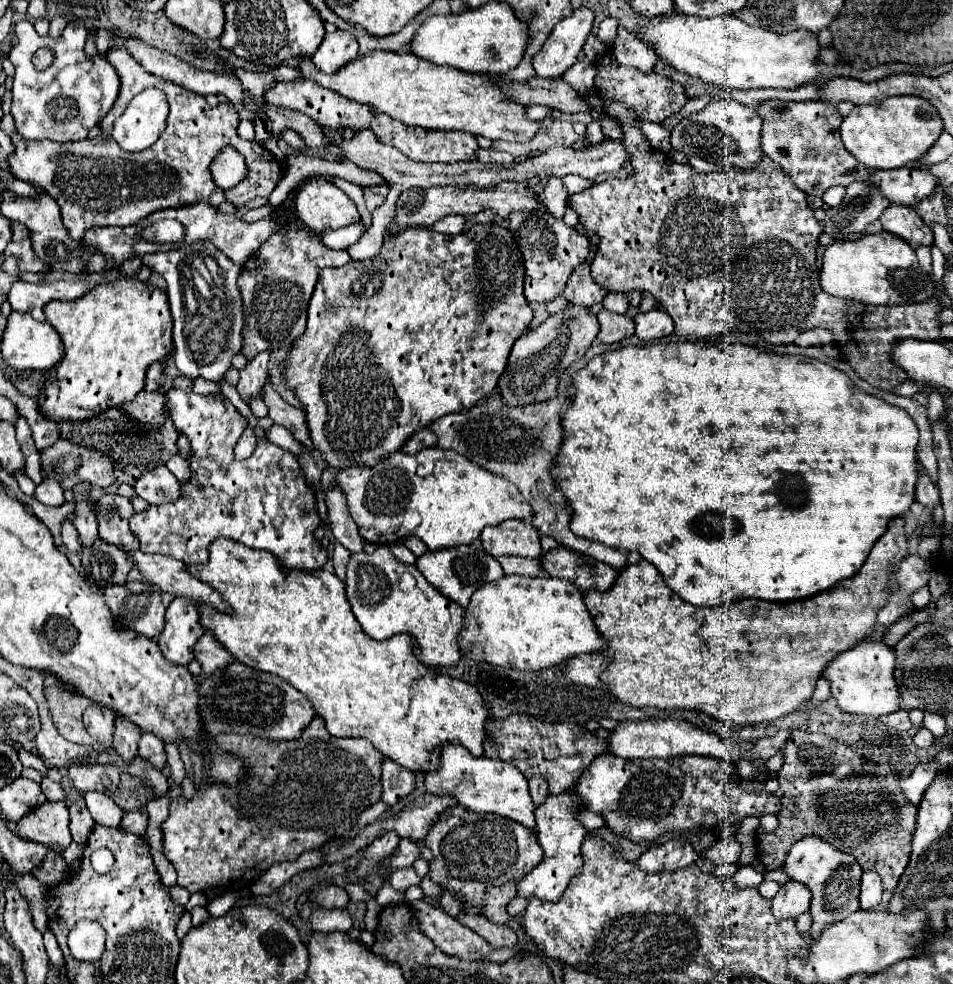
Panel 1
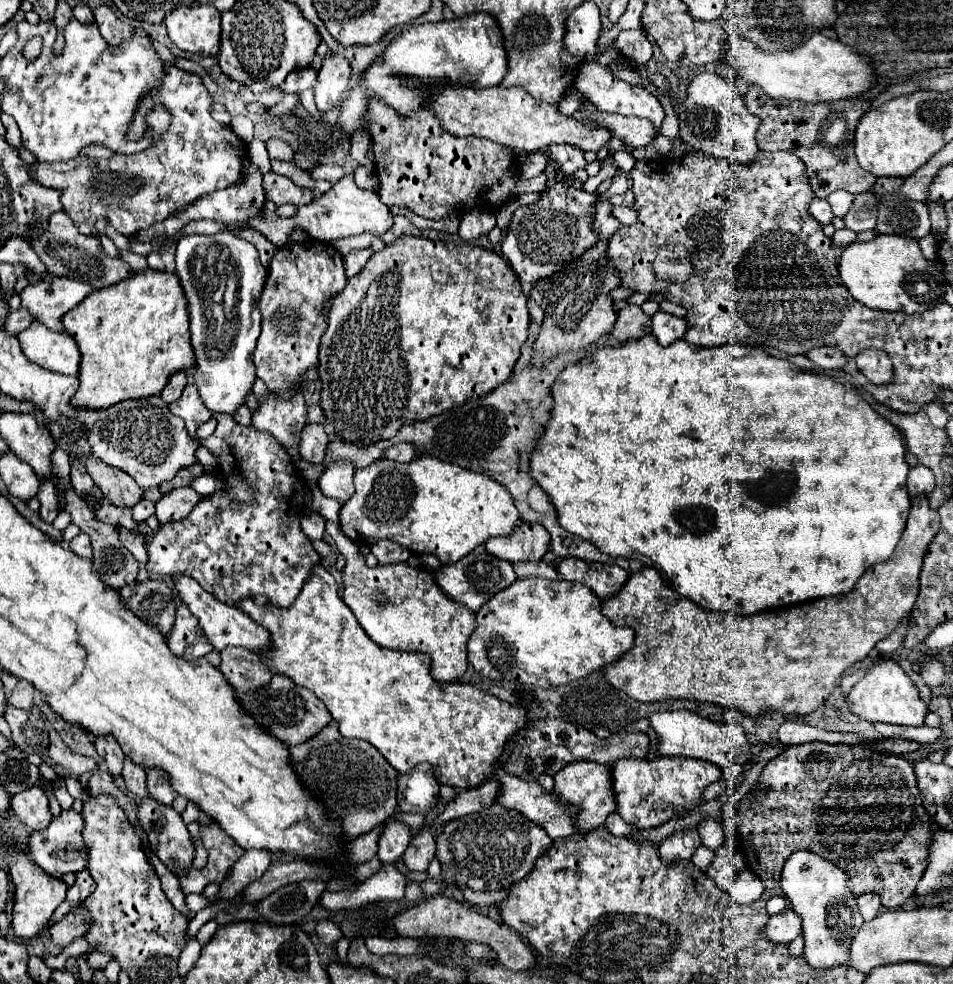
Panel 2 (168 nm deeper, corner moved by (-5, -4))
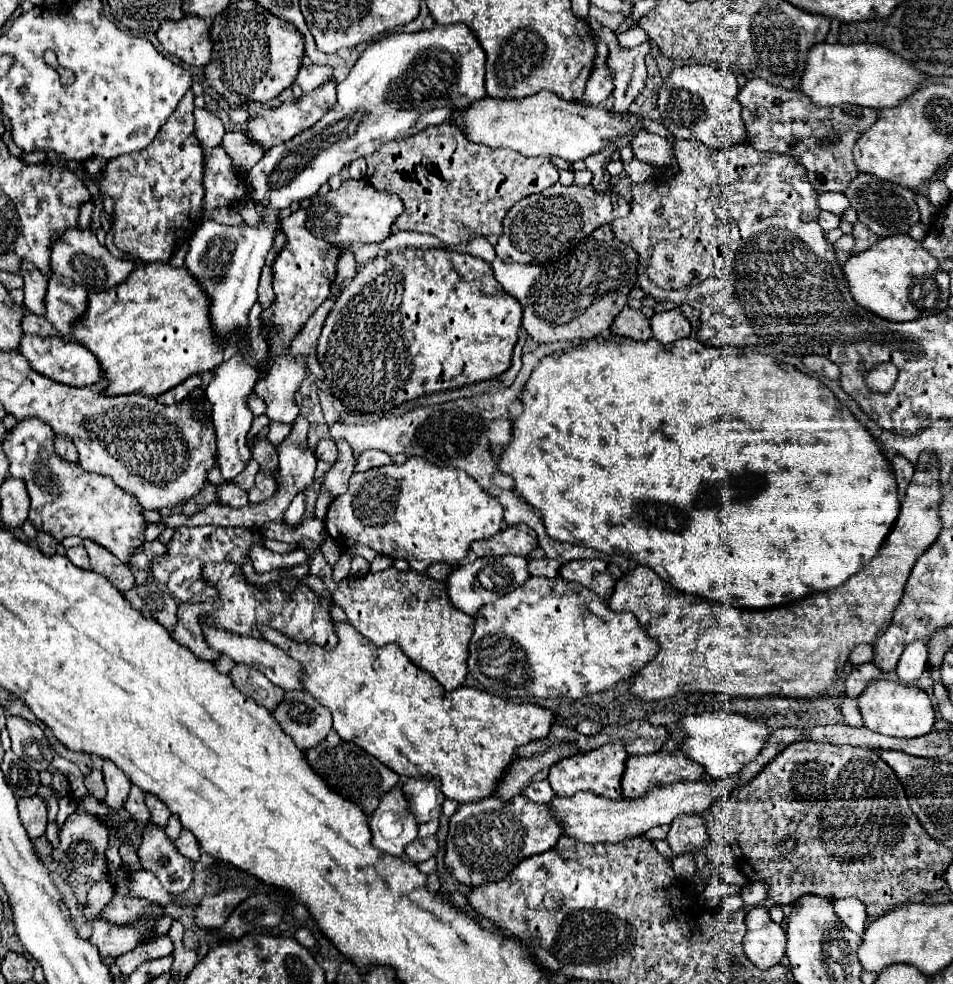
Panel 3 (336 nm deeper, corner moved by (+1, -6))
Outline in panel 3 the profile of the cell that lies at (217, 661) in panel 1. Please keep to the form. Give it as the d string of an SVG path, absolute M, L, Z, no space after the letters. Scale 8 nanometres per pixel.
M235 664L229 672L229 678L233 680L233 686L237 690L241 690L245 696L253 698L259 706L265 708L273 708L273 704L281 702L281 688L271 684L271 680L267 680L265 674L261 674L259 670L255 670L253 666L245 666L245 664Z

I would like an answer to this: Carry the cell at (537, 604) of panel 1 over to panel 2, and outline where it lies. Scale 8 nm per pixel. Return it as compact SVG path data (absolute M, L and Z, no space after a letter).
M525 578L481 606L467 652L481 676L555 688L617 662L633 648L633 642L635 632L629 626L611 624L601 614L601 600L587 586L569 580Z

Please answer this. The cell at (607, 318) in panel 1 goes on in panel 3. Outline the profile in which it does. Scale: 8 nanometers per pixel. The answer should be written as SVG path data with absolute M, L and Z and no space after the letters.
M625 306L613 320L611 324L611 334L617 336L627 336L633 340L649 340L651 328L649 328L649 318L645 318L639 310L633 310Z

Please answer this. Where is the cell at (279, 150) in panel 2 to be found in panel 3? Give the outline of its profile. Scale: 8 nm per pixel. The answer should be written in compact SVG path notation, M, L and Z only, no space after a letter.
M227 132L221 146L233 156L233 162L237 164L237 172L247 174L251 166L265 156L265 150L259 144L253 144L245 132Z

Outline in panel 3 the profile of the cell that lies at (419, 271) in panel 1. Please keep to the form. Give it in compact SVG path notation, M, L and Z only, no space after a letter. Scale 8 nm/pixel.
M407 248L393 252L391 258L389 254L373 258L361 266L357 276L341 290L323 324L317 342L317 360L325 372L325 386L331 394L347 398L349 410L387 412L427 394L501 376L511 366L522 315L521 304L503 290L485 260L445 248Z

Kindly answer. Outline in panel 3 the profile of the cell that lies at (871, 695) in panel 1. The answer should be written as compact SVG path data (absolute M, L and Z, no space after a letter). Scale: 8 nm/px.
M875 680L875 684L871 684L863 694L857 696L857 706L865 720L865 726L885 736L917 738L933 730L933 722L935 722L933 704L929 696L915 686L899 684L893 680Z

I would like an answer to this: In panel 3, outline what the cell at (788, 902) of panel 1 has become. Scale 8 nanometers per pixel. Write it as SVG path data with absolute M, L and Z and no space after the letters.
M755 906L749 910L747 918L747 934L743 938L743 950L747 958L759 968L769 968L779 964L785 954L787 934L781 924L775 924L769 918L767 908Z

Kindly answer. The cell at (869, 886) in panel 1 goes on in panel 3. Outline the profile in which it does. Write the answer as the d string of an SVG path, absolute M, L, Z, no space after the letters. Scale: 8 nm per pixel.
M843 898L833 902L837 916L841 918L841 922L851 928L855 934L863 934L865 926L867 926L867 908L861 900L857 898Z

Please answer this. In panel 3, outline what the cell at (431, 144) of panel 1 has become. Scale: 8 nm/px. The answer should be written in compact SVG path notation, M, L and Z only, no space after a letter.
M445 122L441 126L429 126L405 140L383 144L373 152L373 156L367 156L367 180L377 190L397 194L403 200L405 210L395 220L395 228L431 234L451 248L469 240L471 234L501 236L503 218L509 208L529 194L539 194L541 190L559 182L559 172L547 156L527 158L513 150L493 150L489 146L475 144L465 140L463 132L455 124Z

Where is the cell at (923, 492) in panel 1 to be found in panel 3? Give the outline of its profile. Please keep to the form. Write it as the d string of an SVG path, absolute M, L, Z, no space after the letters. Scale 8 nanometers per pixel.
M895 456L893 460L893 468L895 468L895 476L897 476L897 484L899 484L899 496L905 496L907 486L911 484L911 478L915 474L915 468L903 458L903 456Z

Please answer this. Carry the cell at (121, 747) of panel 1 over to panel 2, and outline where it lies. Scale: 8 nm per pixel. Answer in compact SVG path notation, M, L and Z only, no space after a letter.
M125 758L125 766L123 766L123 780L129 792L133 792L137 798L147 798L147 774L143 768L139 768L137 764L133 764L129 758Z

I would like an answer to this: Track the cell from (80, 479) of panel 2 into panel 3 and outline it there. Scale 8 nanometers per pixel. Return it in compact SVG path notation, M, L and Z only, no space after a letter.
M57 436L57 438L55 438L55 450L57 450L57 454L59 454L63 460L67 460L67 462L71 462L71 464L77 464L77 460L79 460L77 448L73 448L73 442L71 442L67 436Z

